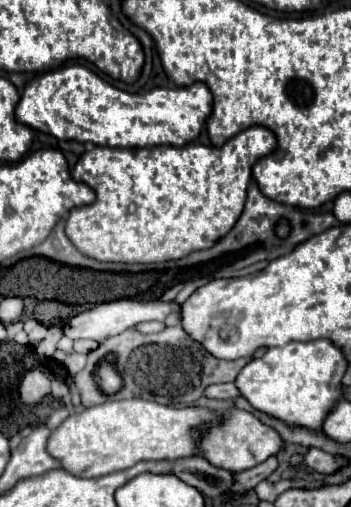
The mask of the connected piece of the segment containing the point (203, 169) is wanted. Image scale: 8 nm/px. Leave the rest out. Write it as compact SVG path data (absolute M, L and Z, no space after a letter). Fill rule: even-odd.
M255 125L237 133L221 147L205 147L201 143L143 149L95 147L77 161L73 167L73 179L89 185L97 197L91 205L77 207L69 213L65 233L83 255L111 263L159 263L181 259L199 249L209 249L215 245L215 241L225 237L239 219L251 179L251 167L257 163L257 159L269 155L275 145L277 137L273 131Z

